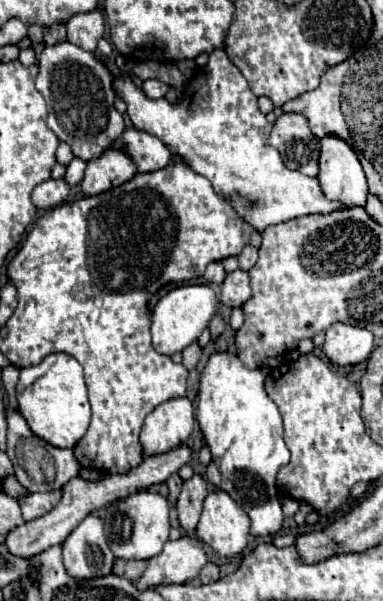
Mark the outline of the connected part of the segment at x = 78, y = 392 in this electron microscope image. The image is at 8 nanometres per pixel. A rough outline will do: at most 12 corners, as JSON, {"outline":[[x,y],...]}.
{"outline":[[66,353],[22,369],[16,399],[34,435],[72,449],[92,411]]}

